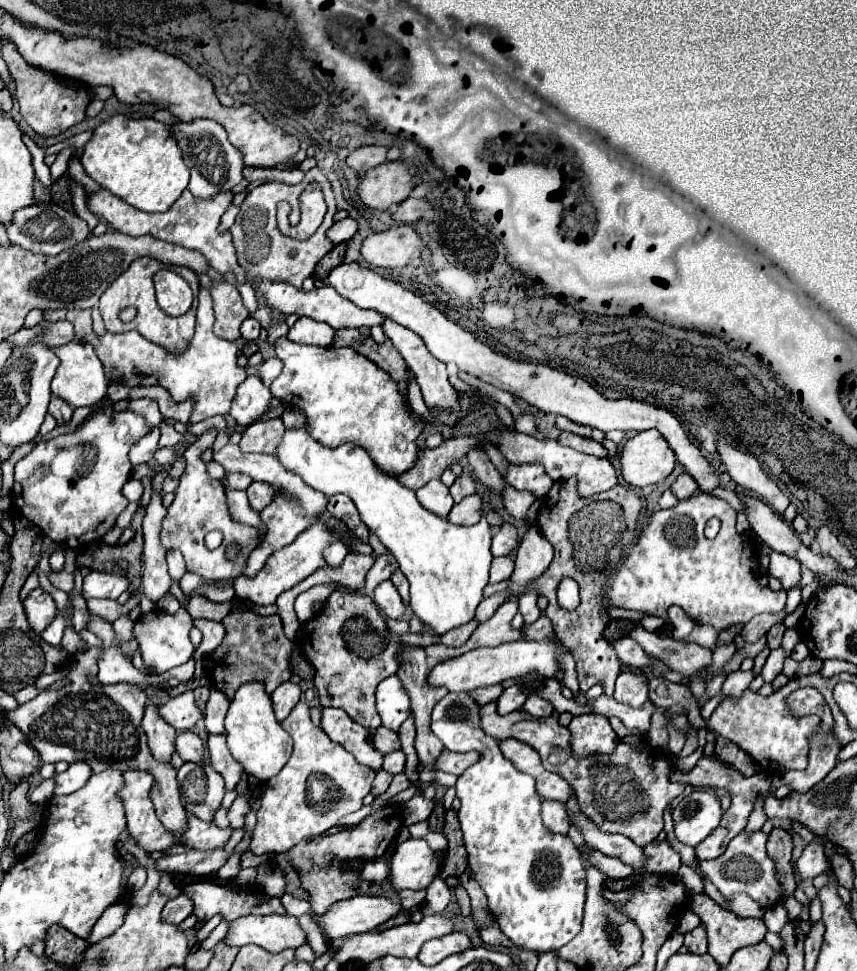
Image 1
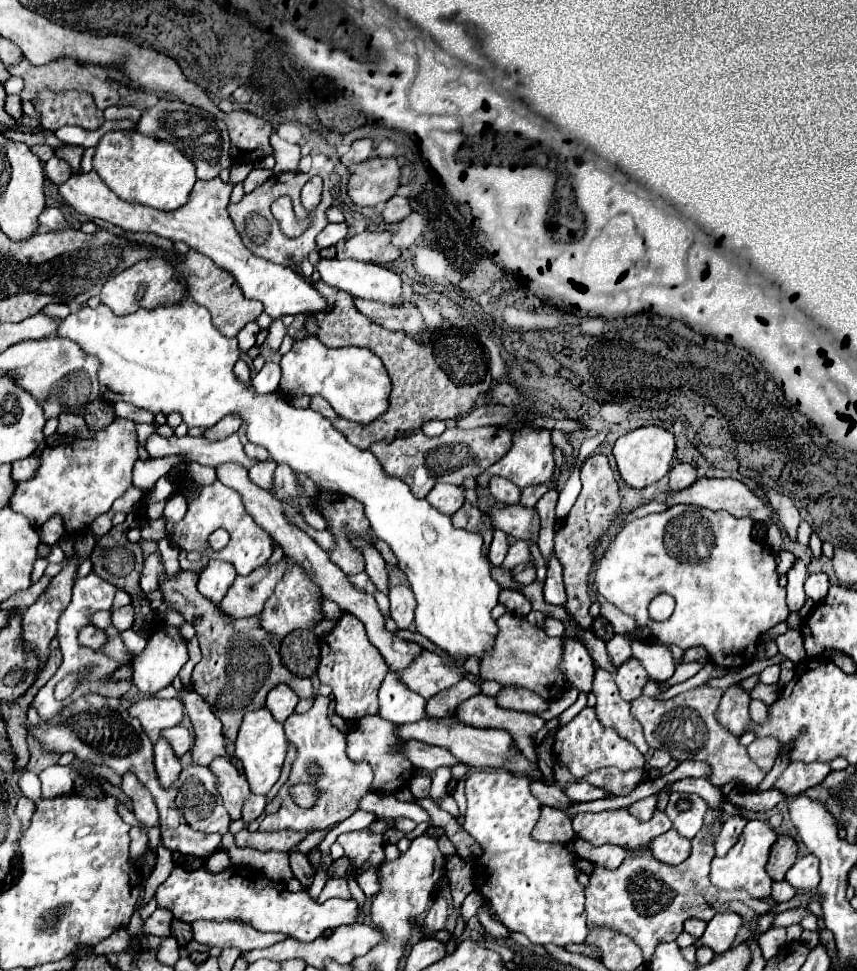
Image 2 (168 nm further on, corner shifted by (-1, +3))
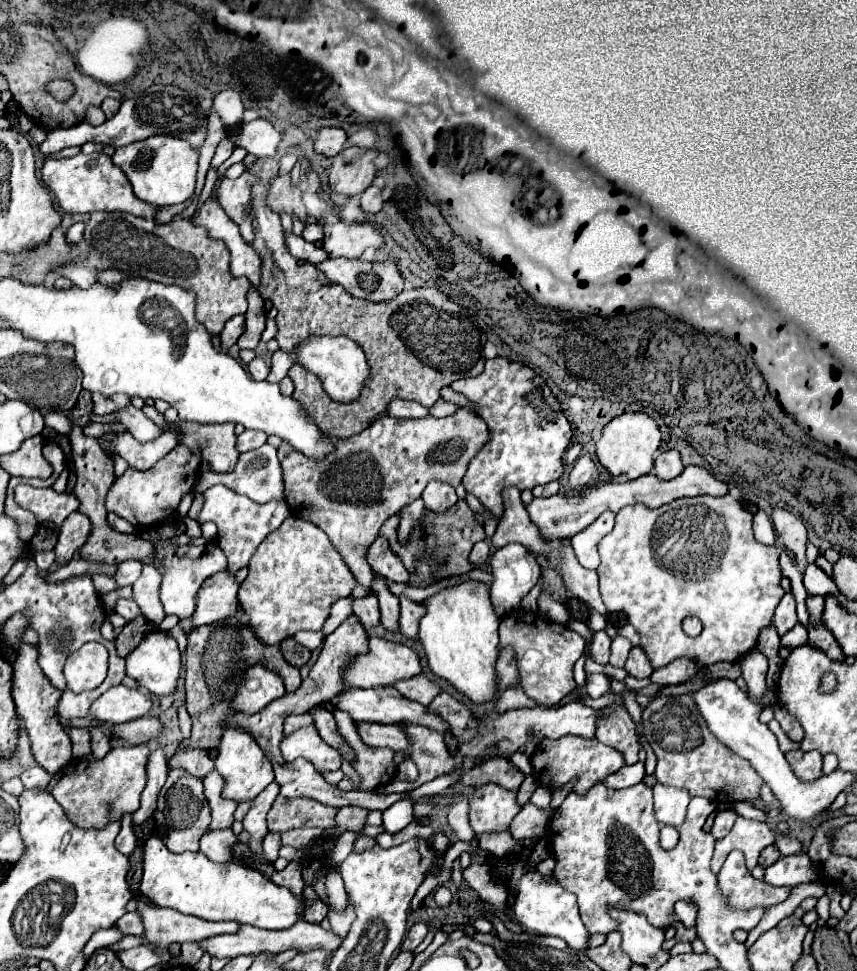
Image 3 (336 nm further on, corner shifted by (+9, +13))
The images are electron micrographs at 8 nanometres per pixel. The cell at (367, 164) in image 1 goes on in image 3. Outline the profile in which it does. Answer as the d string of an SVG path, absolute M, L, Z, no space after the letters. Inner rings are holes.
M336 127L320 129L314 149L316 149L316 153L320 153L324 157L336 157L336 153L340 153L344 149L346 139L348 139L348 135L344 129L336 129Z

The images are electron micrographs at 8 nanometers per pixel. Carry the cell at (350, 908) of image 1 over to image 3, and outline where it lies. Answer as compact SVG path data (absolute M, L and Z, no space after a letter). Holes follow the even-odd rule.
M150 837L146 841L142 869L144 869L144 875L142 875L140 891L148 899L152 899L158 907L170 907L170 909L176 909L184 915L196 915L196 917L206 919L206 921L237 921L242 925L248 923L248 925L262 927L262 929L288 929L290 925L294 925L296 921L300 921L304 917L306 899L294 895L286 887L272 883L260 871L256 871L252 867L244 867L236 861L214 863L202 851L198 851L198 853L178 853L176 855L176 853L168 851L168 847L164 845L164 841L160 837Z

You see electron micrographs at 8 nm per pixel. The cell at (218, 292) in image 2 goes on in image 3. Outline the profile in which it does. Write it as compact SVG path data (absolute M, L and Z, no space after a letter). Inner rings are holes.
M100 211L100 213L90 215L90 219L86 223L84 239L90 245L88 263L96 269L122 269L136 277L144 277L144 279L166 283L166 285L178 285L188 291L194 291L196 293L196 319L214 335L218 335L224 329L224 323L230 317L234 317L238 313L246 313L246 295L250 291L248 279L246 277L234 279L228 271L230 255L228 255L226 245L210 239L204 229L200 229L198 225L194 225L188 219L172 219L166 225L158 225L156 221L146 221L140 217L128 215L128 213Z

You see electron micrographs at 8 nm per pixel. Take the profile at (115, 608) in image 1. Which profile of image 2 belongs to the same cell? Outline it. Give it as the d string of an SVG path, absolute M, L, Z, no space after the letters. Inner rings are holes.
M126 605L126 607L120 607L118 611L112 611L112 621L114 621L114 627L118 631L130 629L132 621L134 621L134 607Z

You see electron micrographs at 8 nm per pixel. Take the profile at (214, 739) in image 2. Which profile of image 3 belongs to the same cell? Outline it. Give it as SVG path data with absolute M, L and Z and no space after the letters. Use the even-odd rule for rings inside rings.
M182 749L176 751L176 755L168 762L170 768L184 769L190 775L204 777L208 771L214 769L214 761L210 759L208 751L202 749Z

